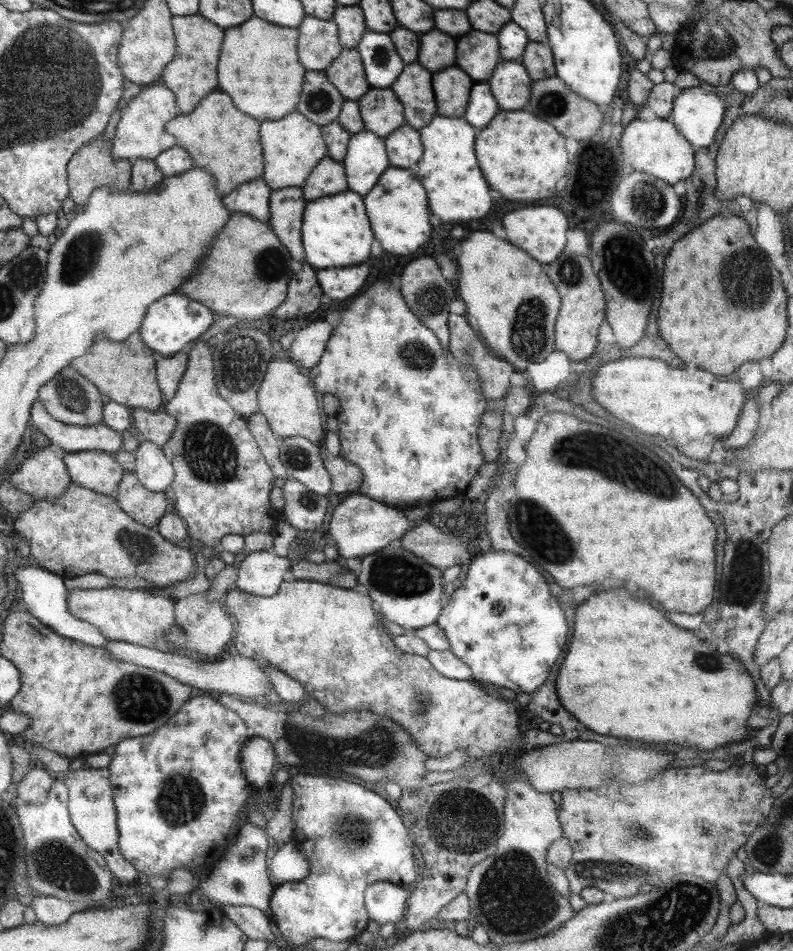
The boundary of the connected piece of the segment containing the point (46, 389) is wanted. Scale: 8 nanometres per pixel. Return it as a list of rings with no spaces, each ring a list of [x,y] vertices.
[[[72,366],[63,369],[53,380],[40,388],[40,399],[49,414],[66,425],[93,426],[104,422],[105,396],[85,375]]]

